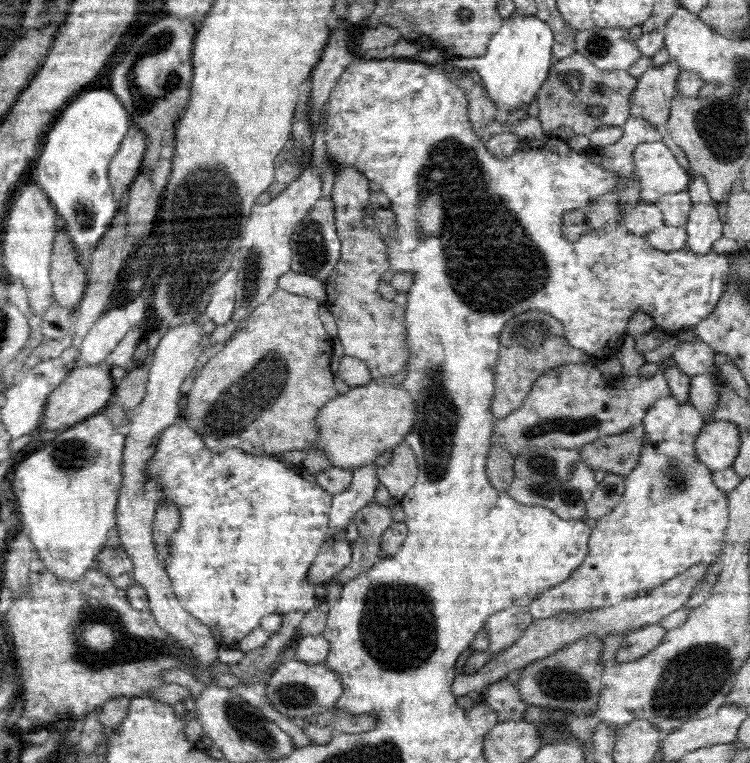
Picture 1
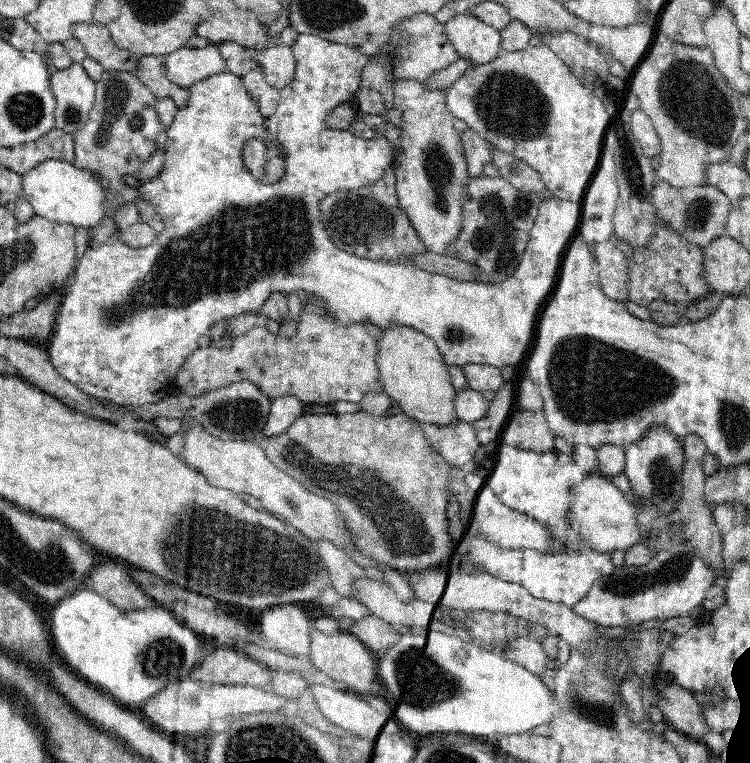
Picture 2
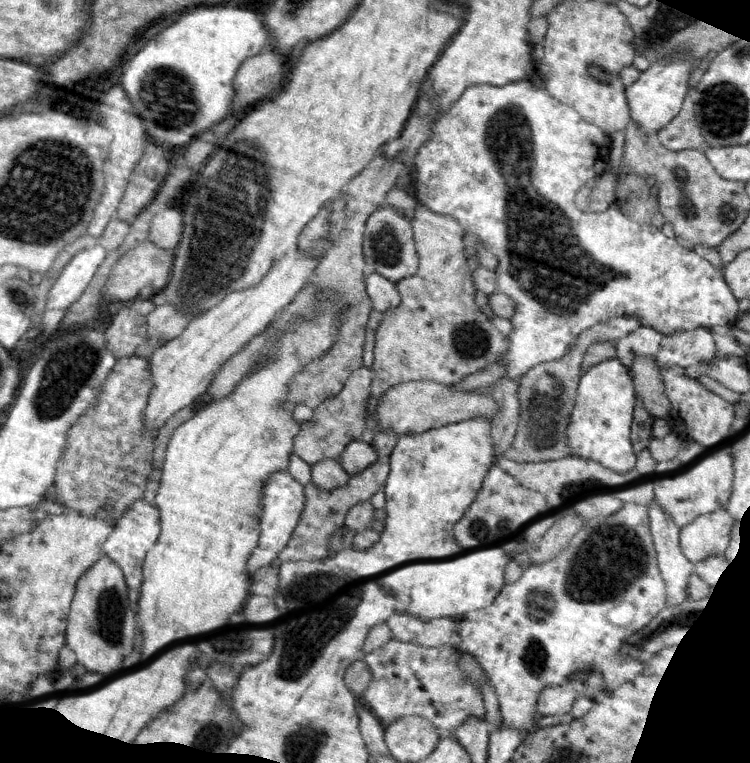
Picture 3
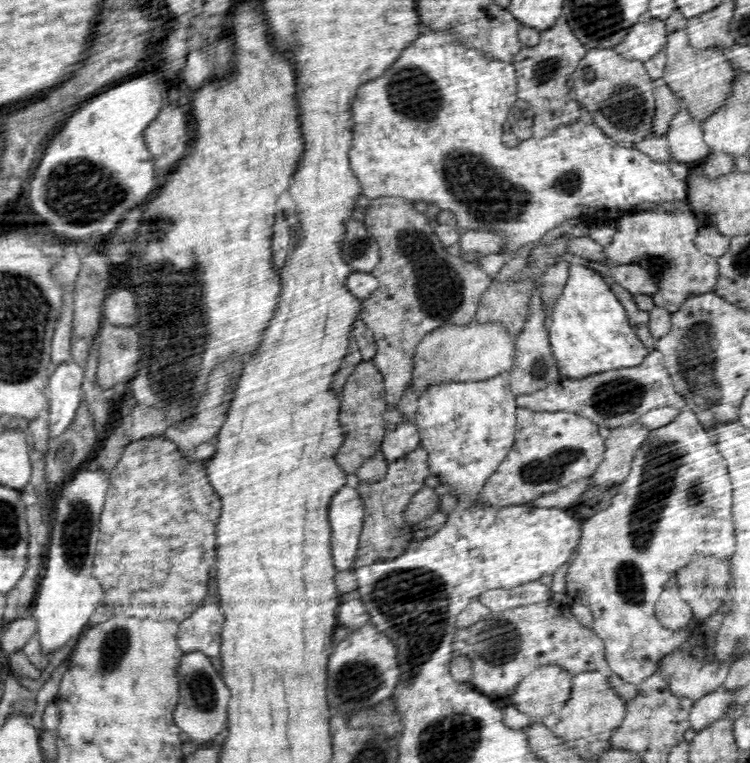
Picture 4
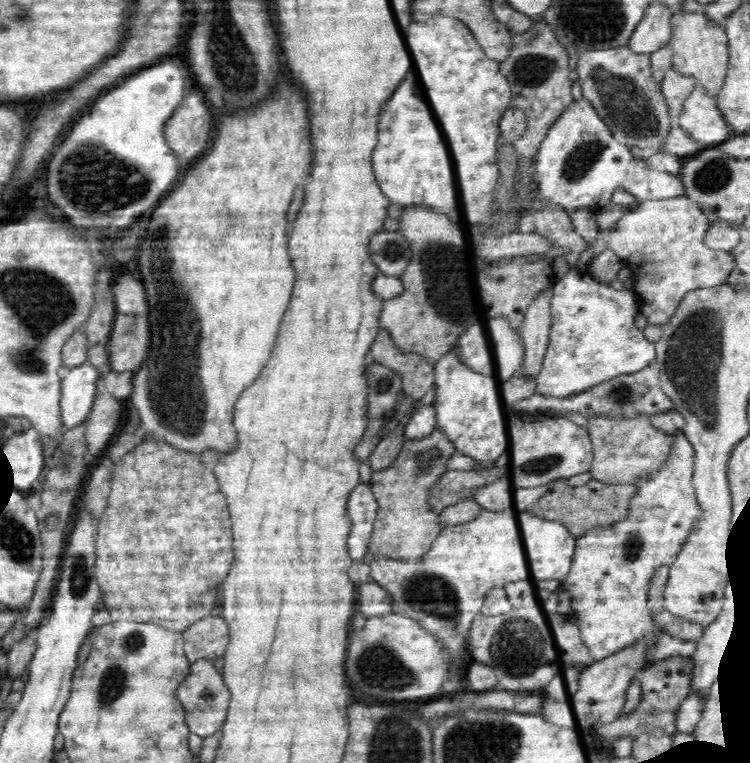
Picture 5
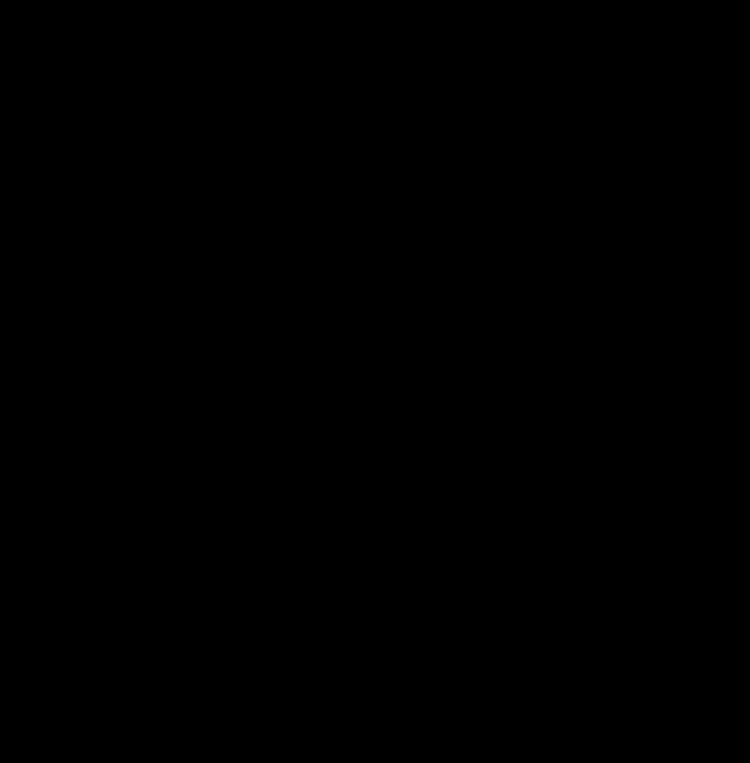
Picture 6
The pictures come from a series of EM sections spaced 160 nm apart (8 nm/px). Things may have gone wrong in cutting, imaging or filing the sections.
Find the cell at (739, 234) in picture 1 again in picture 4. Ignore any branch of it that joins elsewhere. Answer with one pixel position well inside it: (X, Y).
(737, 204)

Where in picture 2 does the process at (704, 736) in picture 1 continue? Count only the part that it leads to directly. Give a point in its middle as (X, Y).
(723, 36)

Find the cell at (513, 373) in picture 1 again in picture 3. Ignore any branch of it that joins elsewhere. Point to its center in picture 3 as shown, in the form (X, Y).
(548, 395)

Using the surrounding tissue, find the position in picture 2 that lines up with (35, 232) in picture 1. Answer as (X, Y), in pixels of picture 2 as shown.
(178, 710)

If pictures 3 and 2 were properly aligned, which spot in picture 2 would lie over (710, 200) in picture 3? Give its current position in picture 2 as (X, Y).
(116, 104)

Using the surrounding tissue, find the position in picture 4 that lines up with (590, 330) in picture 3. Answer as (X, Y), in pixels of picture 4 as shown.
(546, 245)

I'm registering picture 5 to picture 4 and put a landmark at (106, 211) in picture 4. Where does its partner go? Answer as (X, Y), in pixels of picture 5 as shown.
(112, 205)

